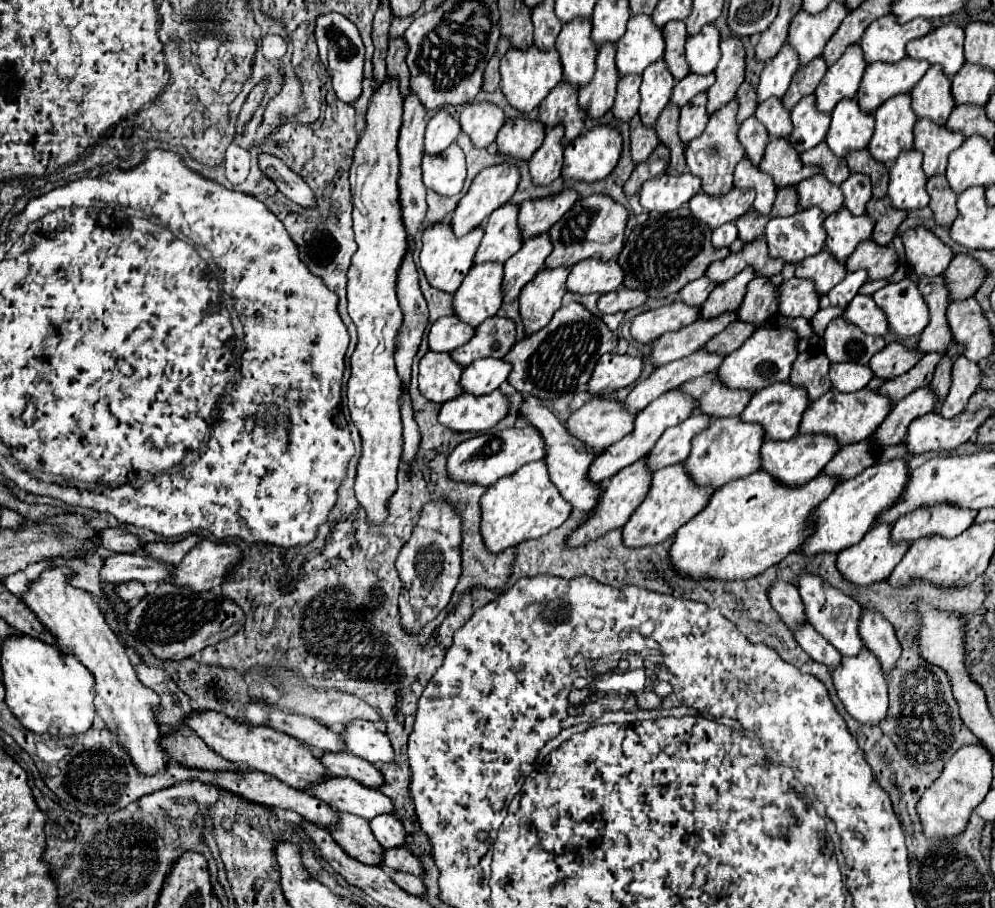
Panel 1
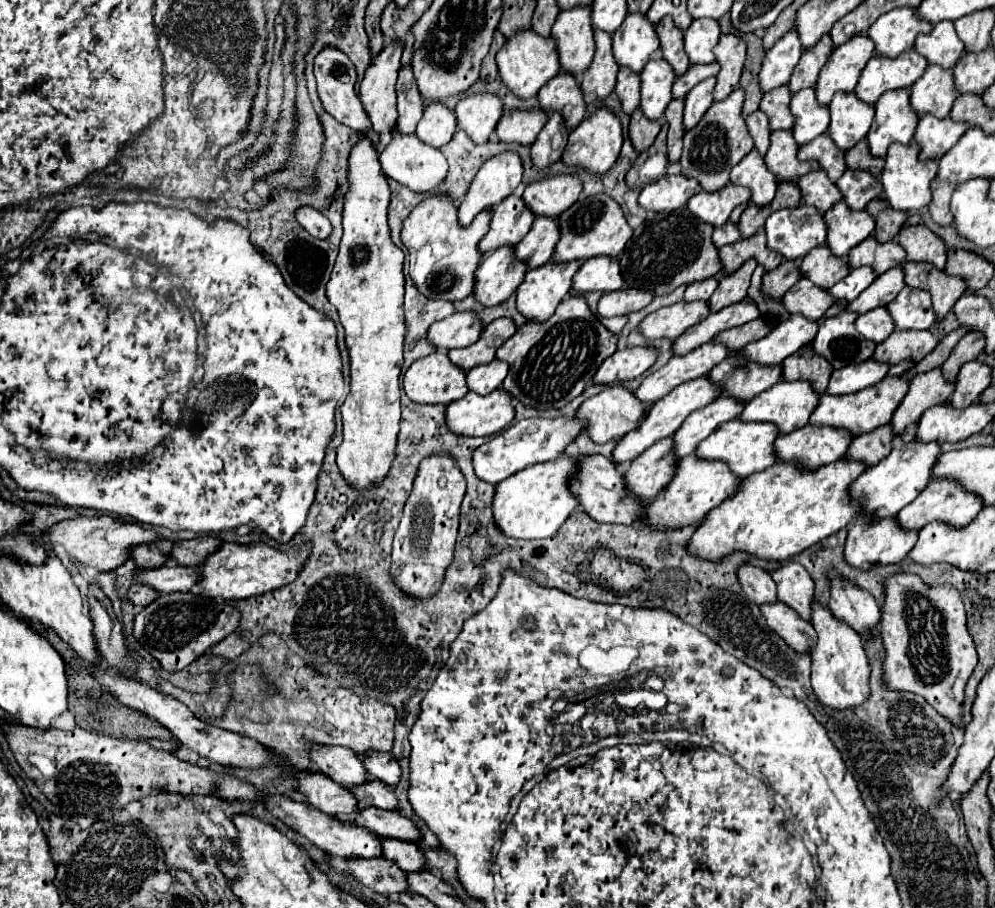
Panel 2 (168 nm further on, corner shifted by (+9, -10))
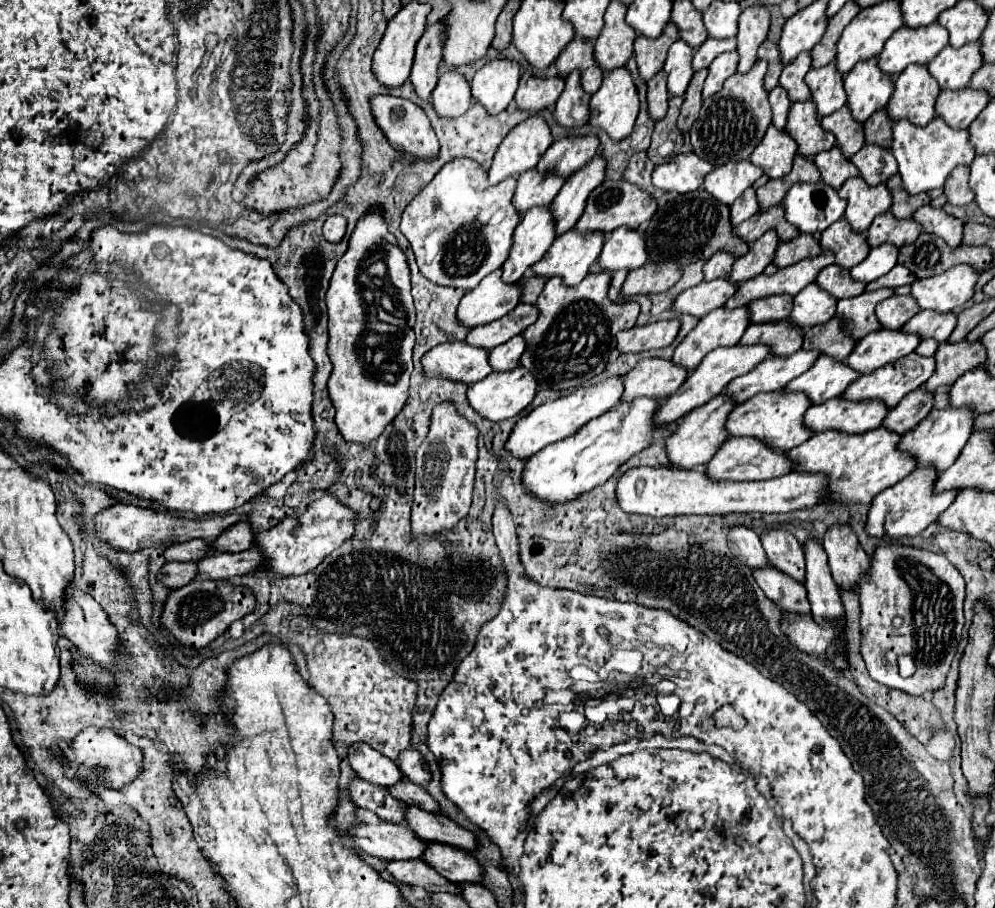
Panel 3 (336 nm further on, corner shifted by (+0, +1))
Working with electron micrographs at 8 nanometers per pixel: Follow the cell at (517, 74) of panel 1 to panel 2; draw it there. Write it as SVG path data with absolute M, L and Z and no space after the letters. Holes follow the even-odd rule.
M532 29L516 31L506 41L506 45L498 51L496 63L498 63L498 69L500 69L502 81L520 99L534 97L540 91L540 87L560 71L560 63L556 59L556 45L552 43L552 37L542 37L536 31L532 31Z

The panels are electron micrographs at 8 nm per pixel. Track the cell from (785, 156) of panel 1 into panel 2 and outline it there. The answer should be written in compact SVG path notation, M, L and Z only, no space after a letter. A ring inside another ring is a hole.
M774 131L770 137L770 147L766 153L768 169L778 177L778 181L796 181L802 175L818 169L816 161L798 161L796 139L792 139L792 131Z

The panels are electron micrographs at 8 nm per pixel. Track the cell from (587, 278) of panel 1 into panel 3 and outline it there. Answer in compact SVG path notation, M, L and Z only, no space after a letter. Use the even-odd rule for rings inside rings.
M617 228L617 232L611 232L607 236L597 262L607 272L621 268L625 270L641 268L647 262L645 236L641 236L641 232L637 230L629 232L629 228Z

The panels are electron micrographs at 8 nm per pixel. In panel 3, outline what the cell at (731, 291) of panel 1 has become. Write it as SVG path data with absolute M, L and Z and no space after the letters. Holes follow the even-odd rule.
M767 232L765 236L761 236L759 240L755 240L749 246L749 252L741 258L735 260L733 270L729 274L729 282L731 284L743 284L759 274L763 274L763 270L767 268L767 264L771 264L775 248L777 248L777 234L775 232Z

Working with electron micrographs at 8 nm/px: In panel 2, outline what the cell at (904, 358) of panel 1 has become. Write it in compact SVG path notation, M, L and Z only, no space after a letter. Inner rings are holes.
M894 331L886 341L878 343L874 351L876 361L886 361L896 365L906 357L922 361L934 347L940 343L940 337L932 331Z

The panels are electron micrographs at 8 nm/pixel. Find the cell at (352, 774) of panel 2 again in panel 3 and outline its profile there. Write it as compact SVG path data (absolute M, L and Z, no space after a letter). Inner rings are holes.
M369 744L351 746L347 760L359 778L377 786L397 784L397 780L403 776L393 760L375 752Z

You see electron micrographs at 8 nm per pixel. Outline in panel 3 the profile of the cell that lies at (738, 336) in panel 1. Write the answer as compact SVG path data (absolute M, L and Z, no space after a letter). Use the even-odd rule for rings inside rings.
M767 296L749 304L749 318L751 318L751 324L787 320L791 308L793 308L791 296Z

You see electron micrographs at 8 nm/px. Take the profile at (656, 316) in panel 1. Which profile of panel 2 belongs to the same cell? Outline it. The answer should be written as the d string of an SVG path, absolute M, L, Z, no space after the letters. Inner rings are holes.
M692 301L692 303L674 303L670 307L662 307L656 313L648 315L640 323L640 331L648 339L676 339L682 335L688 327L696 325L698 321L706 319L710 315L710 307L706 301Z

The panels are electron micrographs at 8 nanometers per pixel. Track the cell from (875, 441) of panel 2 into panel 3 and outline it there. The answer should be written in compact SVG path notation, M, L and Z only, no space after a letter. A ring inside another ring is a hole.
M917 388L913 392L909 392L909 396L905 396L897 408L891 408L889 414L883 420L883 428L887 428L889 432L895 434L905 434L909 430L913 430L931 410L933 406L933 396L927 394L925 390Z

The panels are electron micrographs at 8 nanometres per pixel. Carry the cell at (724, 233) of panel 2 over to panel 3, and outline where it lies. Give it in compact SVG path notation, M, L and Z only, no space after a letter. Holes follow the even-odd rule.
M749 188L749 190L745 190L743 196L739 196L739 198L735 200L735 204L731 206L731 224L737 226L737 224L749 220L751 216L757 214L757 210L759 210L759 206L757 206L755 190Z

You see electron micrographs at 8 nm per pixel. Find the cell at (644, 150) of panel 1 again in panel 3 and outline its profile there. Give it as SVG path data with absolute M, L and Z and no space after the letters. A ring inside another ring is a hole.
M657 72L657 76L653 76L647 82L647 108L653 122L663 120L663 116L667 114L667 102L669 102L669 94L665 88L665 76Z

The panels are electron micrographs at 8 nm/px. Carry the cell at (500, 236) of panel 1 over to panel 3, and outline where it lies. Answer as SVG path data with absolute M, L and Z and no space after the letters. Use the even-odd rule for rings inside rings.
M533 168L517 178L513 206L523 216L533 206L551 204L563 184L565 180L557 180L557 176L539 176Z

